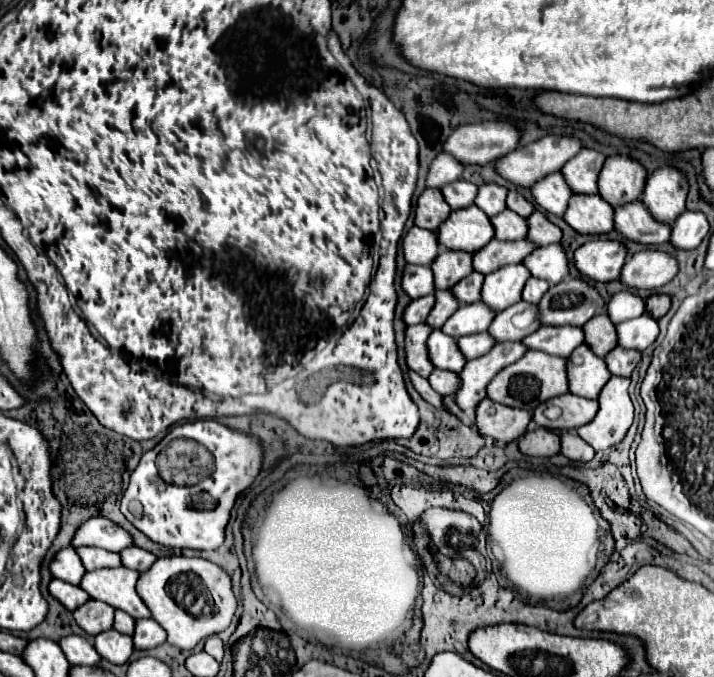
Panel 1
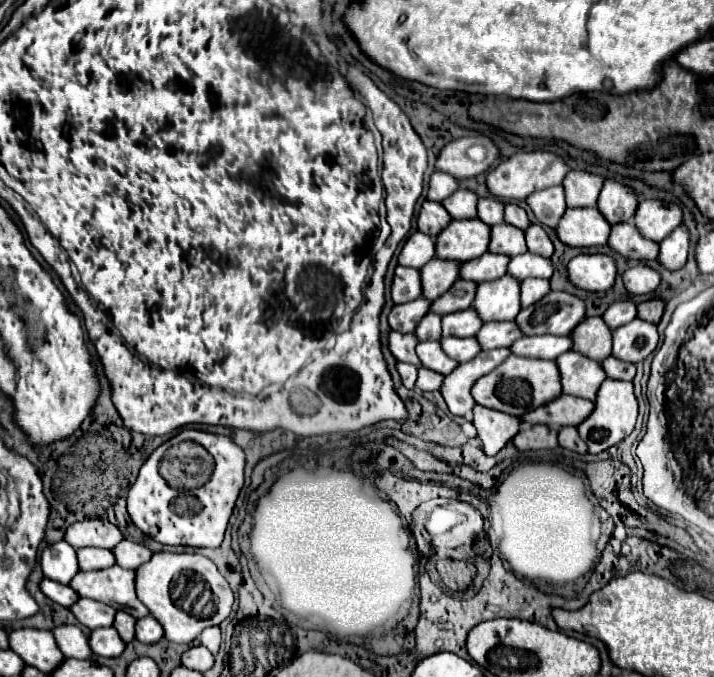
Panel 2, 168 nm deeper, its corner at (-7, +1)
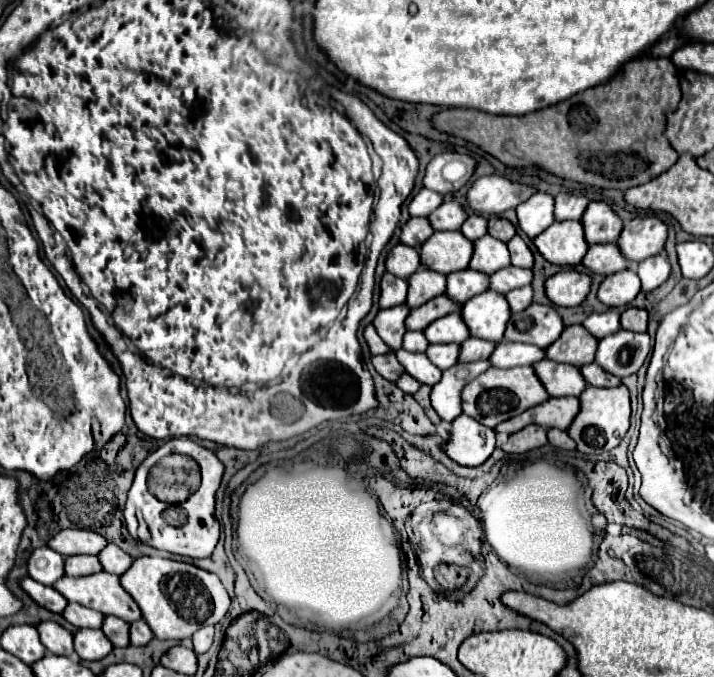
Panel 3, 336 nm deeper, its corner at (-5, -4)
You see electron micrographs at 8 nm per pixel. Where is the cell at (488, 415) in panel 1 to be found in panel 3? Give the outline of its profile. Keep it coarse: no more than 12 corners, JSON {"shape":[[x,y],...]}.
{"shape":[[473,417],[453,421],[443,451],[459,465],[485,463],[495,429]]}

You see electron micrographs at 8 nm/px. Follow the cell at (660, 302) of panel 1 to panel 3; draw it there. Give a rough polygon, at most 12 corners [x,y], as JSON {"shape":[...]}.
{"shape":[[627,307],[621,313],[621,327],[637,333],[647,331],[649,313]]}

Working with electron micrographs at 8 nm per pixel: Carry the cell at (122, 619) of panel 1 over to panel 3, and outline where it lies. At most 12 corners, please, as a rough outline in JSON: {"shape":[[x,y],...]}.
{"shape":[[105,617],[103,633],[113,647],[129,645],[129,623]]}

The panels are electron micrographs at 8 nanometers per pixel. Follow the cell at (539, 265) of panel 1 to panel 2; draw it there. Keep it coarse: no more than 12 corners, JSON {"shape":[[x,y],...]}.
{"shape":[[531,252],[509,260],[507,274],[525,278],[551,278],[549,258]]}

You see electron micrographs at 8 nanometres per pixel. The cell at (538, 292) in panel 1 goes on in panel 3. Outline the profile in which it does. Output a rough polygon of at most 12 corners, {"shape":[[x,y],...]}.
{"shape":[[519,287],[505,295],[513,313],[533,303],[533,287]]}

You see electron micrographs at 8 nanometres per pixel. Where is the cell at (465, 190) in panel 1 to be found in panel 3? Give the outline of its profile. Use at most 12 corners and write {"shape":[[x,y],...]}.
{"shape":[[455,199],[429,215],[435,231],[461,229],[467,213]]}

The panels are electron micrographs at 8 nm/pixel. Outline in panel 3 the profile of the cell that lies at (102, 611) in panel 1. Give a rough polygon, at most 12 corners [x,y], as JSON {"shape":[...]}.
{"shape":[[69,603],[63,617],[77,629],[101,629],[103,613]]}

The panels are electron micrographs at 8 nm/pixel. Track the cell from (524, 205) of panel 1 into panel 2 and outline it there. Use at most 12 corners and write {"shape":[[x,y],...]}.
{"shape":[[505,204],[505,222],[525,230],[527,212],[521,206]]}

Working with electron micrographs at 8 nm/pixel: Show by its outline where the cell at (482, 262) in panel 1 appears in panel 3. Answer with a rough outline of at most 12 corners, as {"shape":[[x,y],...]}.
{"shape":[[463,269],[447,275],[445,293],[465,303],[489,289],[487,273]]}

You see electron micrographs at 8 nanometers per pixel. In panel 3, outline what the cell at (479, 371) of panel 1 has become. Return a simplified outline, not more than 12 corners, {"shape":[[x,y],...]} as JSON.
{"shape":[[489,359],[443,371],[431,405],[451,423],[463,413],[463,387],[491,367]]}

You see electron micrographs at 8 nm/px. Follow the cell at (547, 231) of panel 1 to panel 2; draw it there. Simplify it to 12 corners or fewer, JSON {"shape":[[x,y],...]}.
{"shape":[[539,224],[525,230],[527,250],[549,258],[553,254],[547,232]]}

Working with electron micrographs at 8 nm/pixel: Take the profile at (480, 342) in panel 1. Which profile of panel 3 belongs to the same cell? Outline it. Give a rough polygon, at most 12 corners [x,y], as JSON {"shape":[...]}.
{"shape":[[429,345],[427,357],[439,369],[459,361],[459,345]]}

